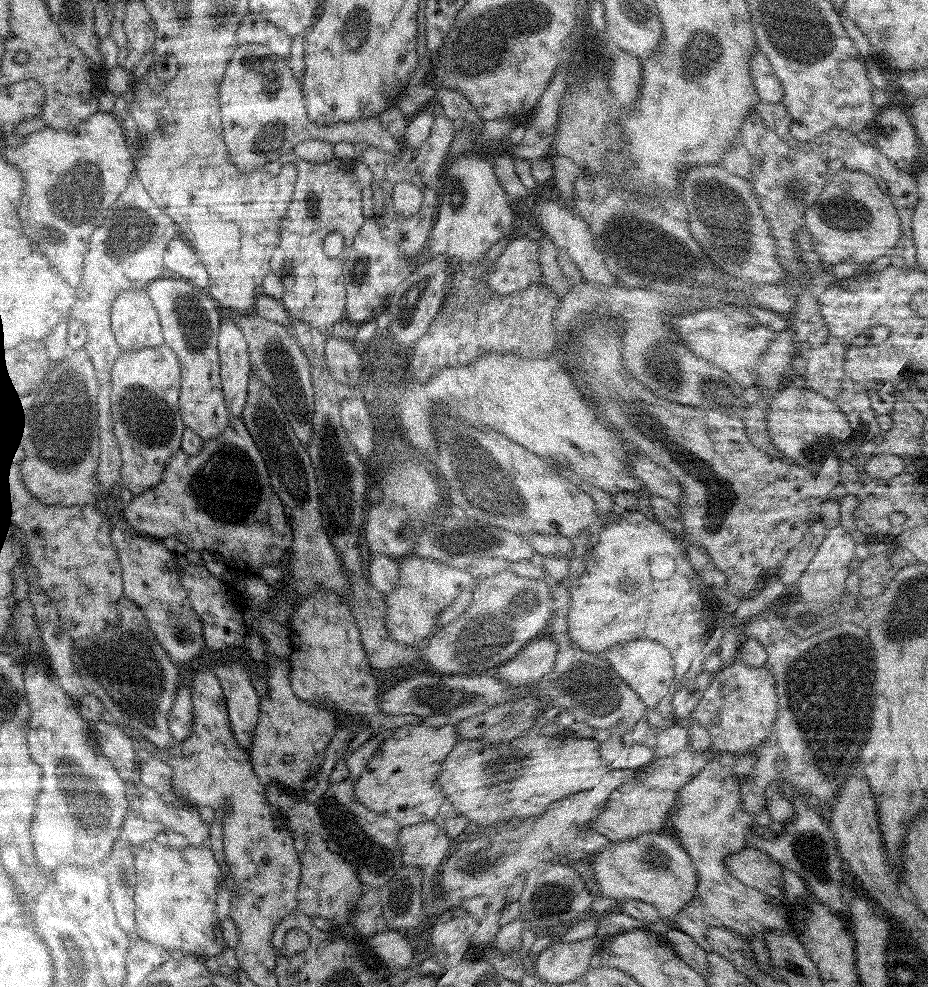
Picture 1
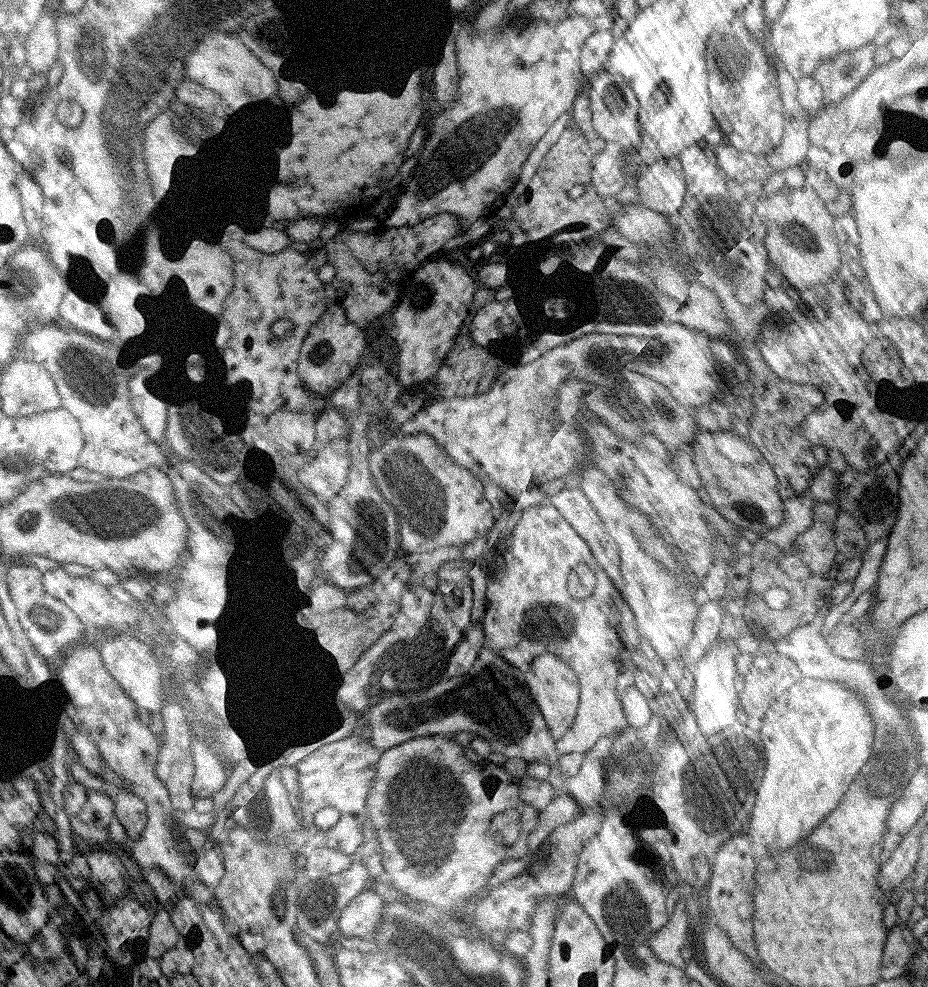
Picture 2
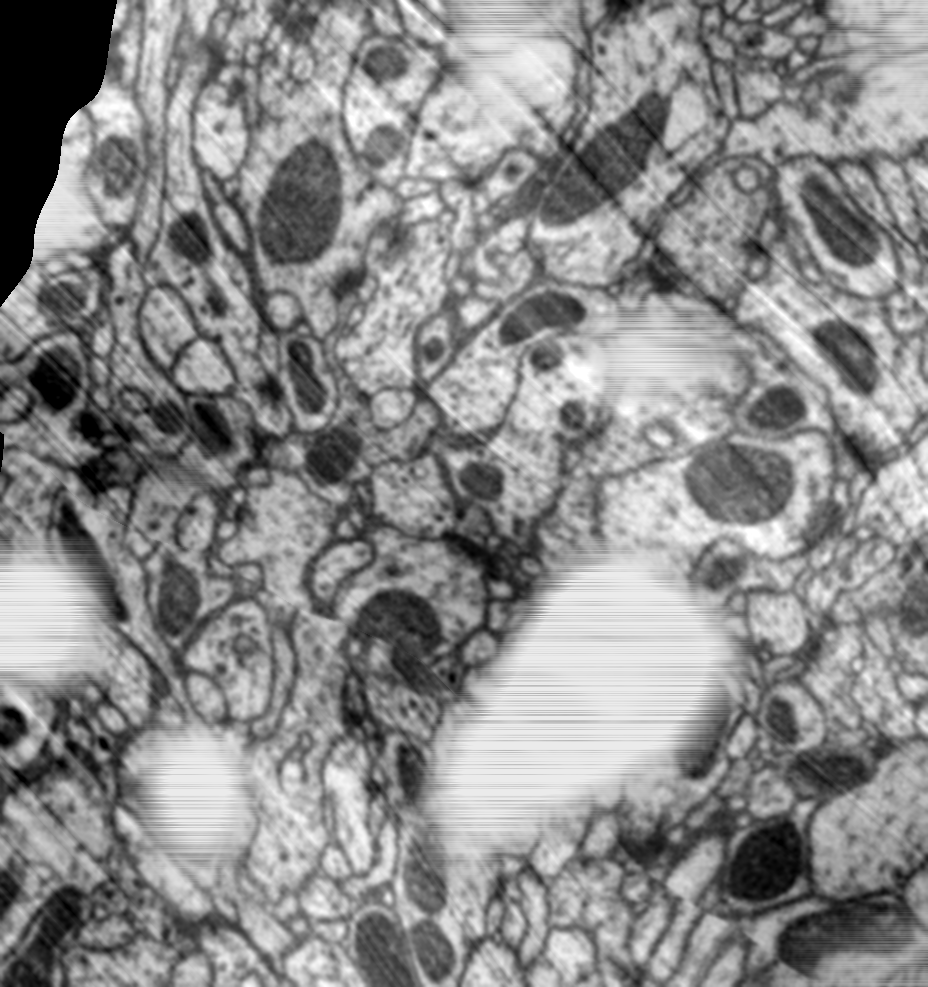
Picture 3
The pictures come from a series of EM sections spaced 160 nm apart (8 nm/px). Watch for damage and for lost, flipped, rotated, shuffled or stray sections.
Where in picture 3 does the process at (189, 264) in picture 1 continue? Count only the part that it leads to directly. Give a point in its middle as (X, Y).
(228, 218)

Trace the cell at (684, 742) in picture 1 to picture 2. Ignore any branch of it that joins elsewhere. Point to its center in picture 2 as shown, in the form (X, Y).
(562, 810)

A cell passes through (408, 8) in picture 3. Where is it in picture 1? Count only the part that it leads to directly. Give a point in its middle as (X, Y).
(290, 0)

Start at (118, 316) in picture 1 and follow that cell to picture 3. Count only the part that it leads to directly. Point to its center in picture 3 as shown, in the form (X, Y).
(167, 323)

